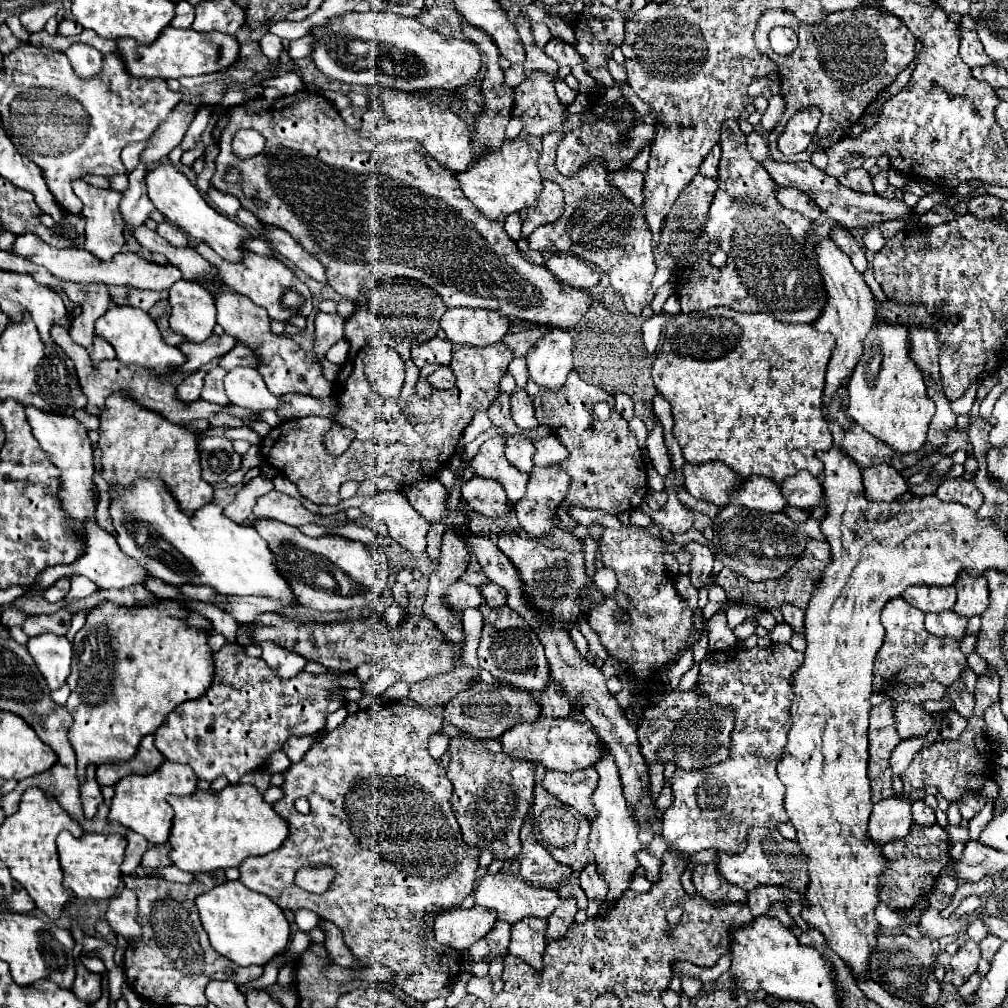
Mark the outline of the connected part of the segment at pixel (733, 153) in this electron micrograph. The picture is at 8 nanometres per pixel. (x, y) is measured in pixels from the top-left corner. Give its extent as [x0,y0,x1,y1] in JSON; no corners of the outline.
[668,119,826,323]

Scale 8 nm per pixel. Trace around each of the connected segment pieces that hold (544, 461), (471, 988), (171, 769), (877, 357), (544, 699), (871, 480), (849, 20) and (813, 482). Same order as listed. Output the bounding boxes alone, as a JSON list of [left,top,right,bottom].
[[534,433,568,465],[466,975,492,1001],[110,761,196,843],[848,323,934,453],[538,685,570,717],[864,465,908,503],[756,5,916,161],[780,471,824,509]]

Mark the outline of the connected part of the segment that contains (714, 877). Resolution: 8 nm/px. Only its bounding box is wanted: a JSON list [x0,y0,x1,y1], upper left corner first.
[692,863,746,905]

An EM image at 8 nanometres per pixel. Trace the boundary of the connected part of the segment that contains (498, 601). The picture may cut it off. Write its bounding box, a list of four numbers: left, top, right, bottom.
[482,583,508,607]

